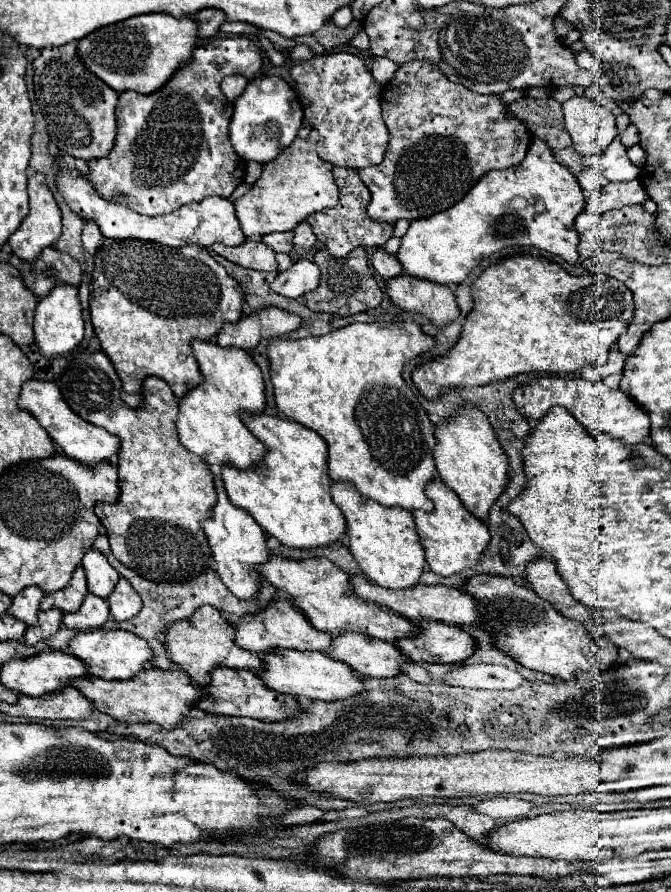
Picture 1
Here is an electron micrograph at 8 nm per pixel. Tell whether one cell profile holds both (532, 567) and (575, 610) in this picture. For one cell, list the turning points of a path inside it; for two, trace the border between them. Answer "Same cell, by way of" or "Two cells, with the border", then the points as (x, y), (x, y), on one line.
Same cell, by way of (535, 581), (554, 598), (570, 612)

